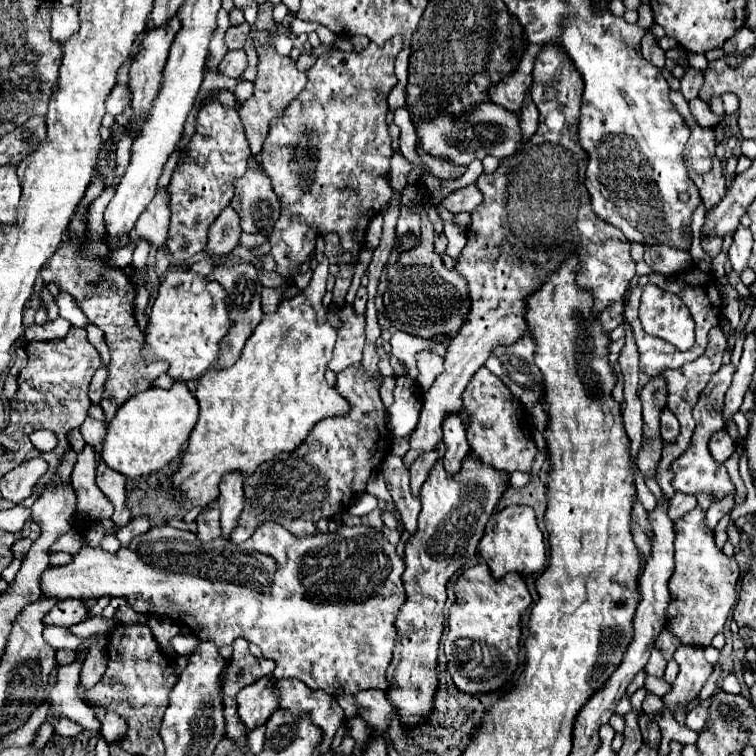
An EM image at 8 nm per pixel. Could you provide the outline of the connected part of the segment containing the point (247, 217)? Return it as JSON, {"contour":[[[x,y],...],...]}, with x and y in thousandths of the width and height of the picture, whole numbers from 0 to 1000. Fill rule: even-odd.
{"contour":[[[327,224],[327,229],[311,239],[306,271],[316,282],[319,303],[324,308],[356,313],[369,290],[369,263],[348,224]]]}

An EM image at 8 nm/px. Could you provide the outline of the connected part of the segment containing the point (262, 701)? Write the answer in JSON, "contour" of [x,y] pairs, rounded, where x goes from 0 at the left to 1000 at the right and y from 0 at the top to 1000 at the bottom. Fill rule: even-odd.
{"contour":[[[345,896],[340,903],[332,903],[316,919],[311,922],[316,948],[324,956],[324,962],[332,967],[343,959],[351,959],[353,951],[366,940],[366,909],[364,898]]]}

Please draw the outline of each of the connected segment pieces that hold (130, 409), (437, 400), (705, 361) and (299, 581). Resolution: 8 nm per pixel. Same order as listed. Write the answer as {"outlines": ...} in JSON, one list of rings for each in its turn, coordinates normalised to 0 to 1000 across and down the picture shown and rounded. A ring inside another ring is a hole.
{"outlines":[[[[231,504],[226,515],[200,512],[171,525],[149,557],[142,562],[142,578],[136,586],[134,607],[152,623],[165,631],[197,628],[200,623],[216,620],[224,610],[229,610],[245,586],[263,554],[263,530],[250,517],[245,504]]],[[[718,62],[708,78],[705,91],[705,115],[702,115],[702,131],[713,142],[713,171],[708,179],[673,210],[665,210],[663,218],[652,229],[636,229],[628,245],[639,255],[636,271],[626,276],[626,300],[618,300],[618,324],[612,335],[607,337],[607,345],[602,356],[615,364],[623,385],[626,409],[620,411],[620,422],[615,425],[615,433],[610,433],[604,448],[599,448],[591,459],[589,470],[589,491],[575,501],[570,515],[560,520],[560,538],[557,552],[544,573],[544,594],[536,599],[533,612],[536,618],[544,618],[544,612],[562,597],[578,594],[578,589],[586,583],[583,562],[591,549],[607,546],[612,538],[612,517],[626,501],[626,496],[642,483],[649,464],[655,459],[673,459],[681,451],[692,448],[694,443],[702,443],[700,430],[694,425],[697,411],[697,393],[702,393],[716,377],[726,369],[731,358],[742,353],[755,337],[766,340],[763,351],[763,377],[782,388],[784,406],[782,414],[792,417],[800,406],[808,401],[821,401],[832,372],[840,366],[840,345],[832,337],[832,319],[827,311],[806,298],[803,292],[795,292],[784,276],[782,276],[782,258],[774,247],[774,226],[776,226],[776,205],[771,194],[766,192],[763,181],[763,157],[766,157],[766,142],[769,142],[769,99],[763,99],[763,91],[737,62]]],[[[946,430],[940,438],[938,438],[938,456],[933,462],[933,467],[927,472],[922,472],[919,478],[914,480],[906,480],[903,485],[898,488],[880,488],[874,491],[872,496],[880,501],[882,507],[882,538],[893,546],[893,552],[898,554],[901,560],[901,570],[898,570],[898,578],[893,583],[880,583],[877,589],[877,599],[874,599],[874,610],[872,610],[872,618],[869,618],[869,639],[874,642],[877,652],[882,660],[888,660],[893,652],[890,652],[890,644],[885,644],[885,612],[890,607],[896,607],[896,602],[903,602],[906,594],[911,591],[911,583],[917,578],[917,570],[919,570],[919,557],[914,552],[914,544],[927,522],[927,517],[933,515],[933,509],[938,507],[940,496],[954,485],[954,472],[956,472],[956,464],[959,464],[959,456],[962,456],[962,448],[959,448],[959,440],[954,438],[951,430]]],[[[348,689],[337,705],[319,721],[311,721],[308,716],[298,716],[298,713],[284,713],[282,718],[263,718],[261,708],[253,702],[242,702],[242,700],[231,700],[226,694],[213,694],[213,697],[202,697],[194,705],[179,710],[173,716],[171,724],[157,726],[155,731],[142,731],[131,724],[118,724],[110,721],[102,734],[97,734],[97,742],[91,747],[83,750],[65,750],[57,761],[54,761],[54,790],[57,792],[131,792],[134,787],[144,787],[144,790],[163,790],[181,811],[189,813],[216,813],[224,816],[229,824],[237,824],[239,829],[247,829],[253,835],[258,835],[258,840],[263,845],[271,848],[282,848],[287,856],[298,856],[303,851],[308,851],[313,843],[321,843],[337,853],[345,856],[348,869],[361,872],[366,877],[361,893],[364,898],[374,898],[374,896],[390,896],[406,903],[409,911],[427,911],[440,922],[448,919],[472,919],[480,911],[501,911],[507,917],[512,917],[515,911],[515,901],[509,896],[509,888],[517,877],[520,869],[520,853],[522,853],[522,819],[528,813],[528,806],[536,795],[536,779],[530,771],[530,761],[533,761],[536,745],[533,739],[528,739],[522,724],[507,710],[507,705],[496,702],[493,697],[485,694],[475,694],[475,697],[459,697],[451,694],[443,705],[417,705],[411,710],[401,710],[393,713],[388,710],[377,697],[372,697],[364,689]]]]}

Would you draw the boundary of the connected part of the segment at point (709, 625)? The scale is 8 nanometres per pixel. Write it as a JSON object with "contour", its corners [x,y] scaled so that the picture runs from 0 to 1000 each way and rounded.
{"contour":[[[925,671],[911,676],[893,692],[893,758],[885,766],[888,795],[882,803],[882,829],[906,853],[935,856],[940,845],[956,835],[967,803],[975,795],[975,742],[948,726],[946,710],[933,692],[933,676]]]}

